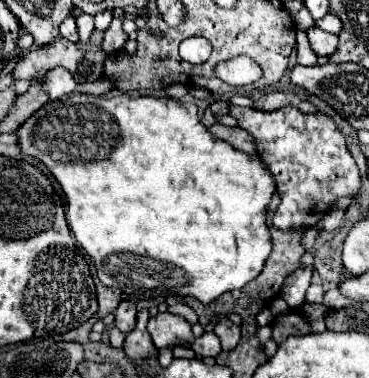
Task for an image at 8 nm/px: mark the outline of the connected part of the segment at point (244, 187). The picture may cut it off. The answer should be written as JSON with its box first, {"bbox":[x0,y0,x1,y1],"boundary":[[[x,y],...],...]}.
{"bbox":[18,92,276,304],"boundary":[[[72,92],[60,100],[52,100],[50,104],[44,104],[26,124],[22,124],[18,130],[18,146],[24,154],[30,154],[38,158],[50,174],[56,178],[60,188],[66,194],[66,200],[70,204],[70,210],[66,210],[66,220],[76,236],[82,250],[92,258],[96,266],[96,274],[100,282],[108,288],[118,288],[126,294],[138,292],[140,296],[170,296],[170,294],[182,294],[182,296],[194,296],[204,304],[214,302],[218,296],[230,290],[238,290],[246,286],[250,280],[254,280],[272,250],[270,244],[270,232],[266,226],[266,206],[276,190],[274,178],[270,176],[270,170],[262,164],[262,160],[252,160],[240,150],[234,150],[228,142],[216,140],[198,120],[196,116],[196,104],[182,104],[172,98],[152,98],[152,96],[114,96],[114,98],[102,98],[102,96],[90,96],[90,94],[78,94]]]}

